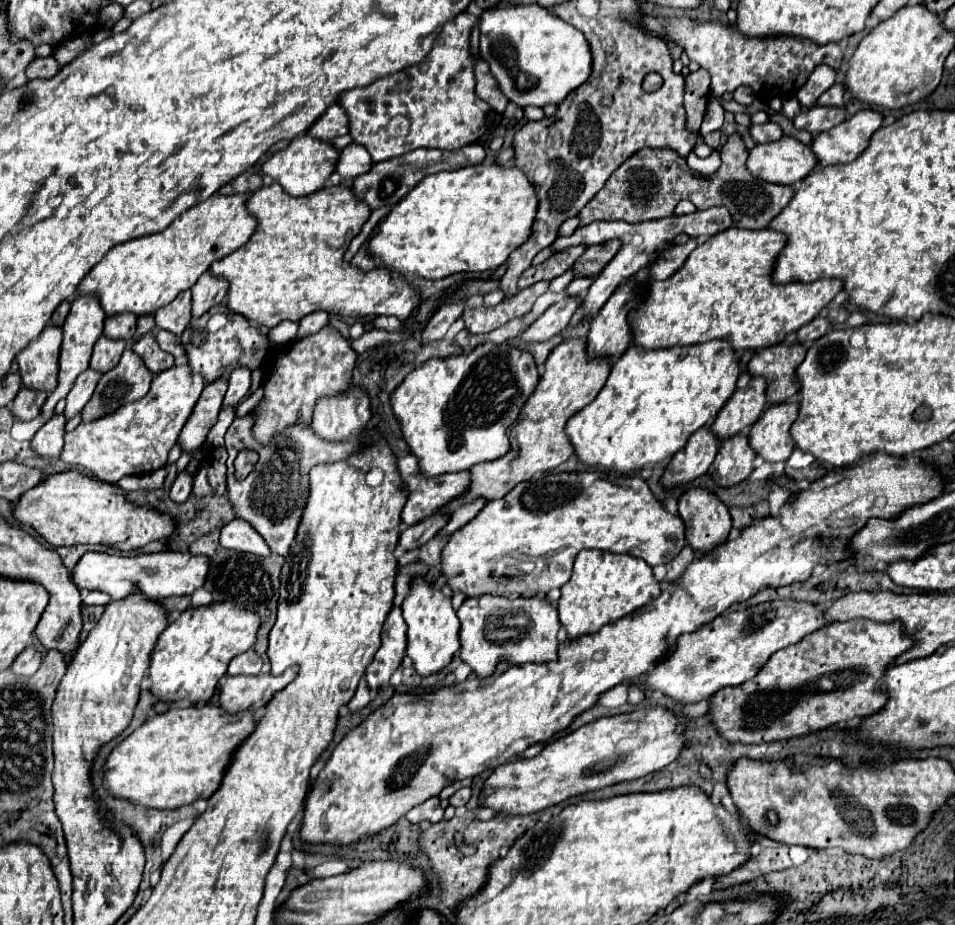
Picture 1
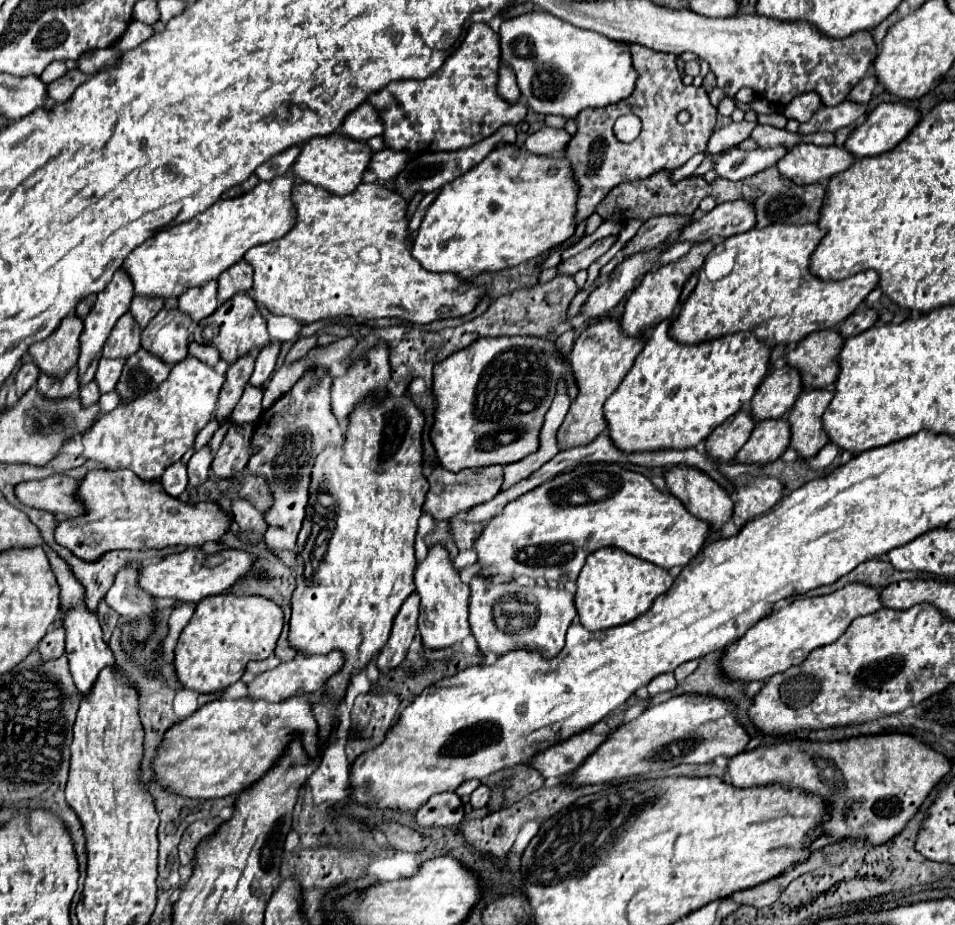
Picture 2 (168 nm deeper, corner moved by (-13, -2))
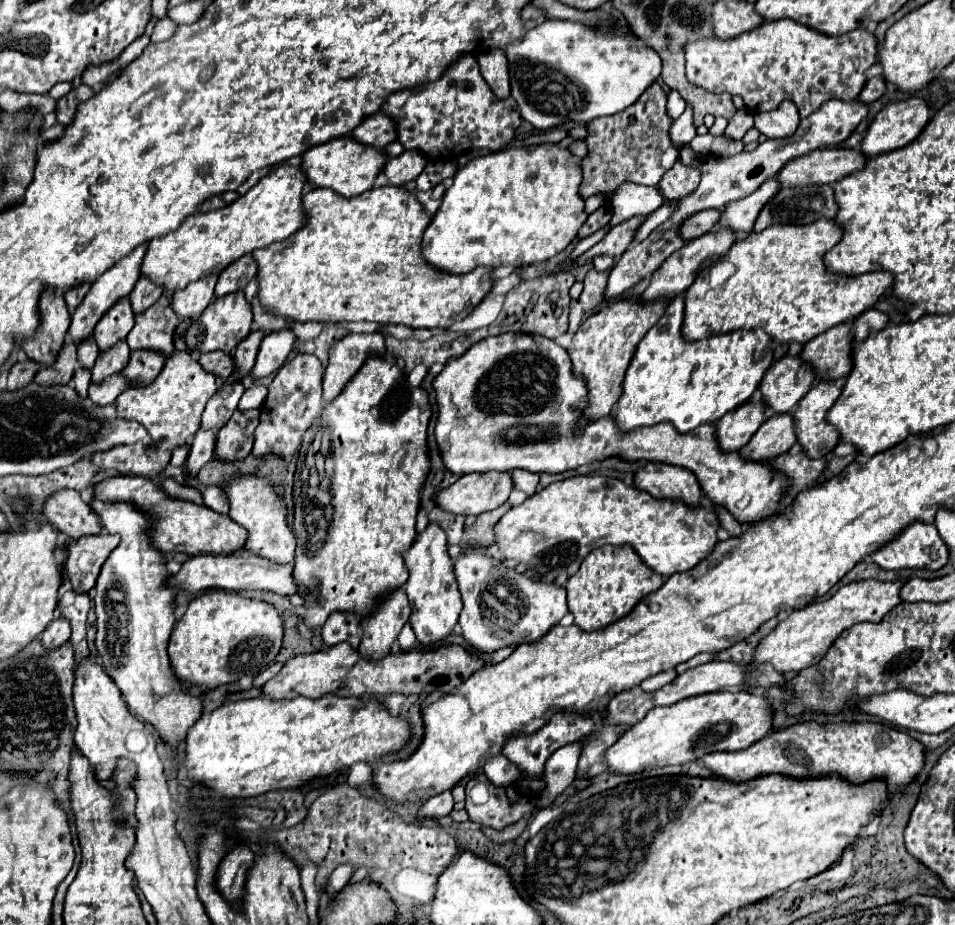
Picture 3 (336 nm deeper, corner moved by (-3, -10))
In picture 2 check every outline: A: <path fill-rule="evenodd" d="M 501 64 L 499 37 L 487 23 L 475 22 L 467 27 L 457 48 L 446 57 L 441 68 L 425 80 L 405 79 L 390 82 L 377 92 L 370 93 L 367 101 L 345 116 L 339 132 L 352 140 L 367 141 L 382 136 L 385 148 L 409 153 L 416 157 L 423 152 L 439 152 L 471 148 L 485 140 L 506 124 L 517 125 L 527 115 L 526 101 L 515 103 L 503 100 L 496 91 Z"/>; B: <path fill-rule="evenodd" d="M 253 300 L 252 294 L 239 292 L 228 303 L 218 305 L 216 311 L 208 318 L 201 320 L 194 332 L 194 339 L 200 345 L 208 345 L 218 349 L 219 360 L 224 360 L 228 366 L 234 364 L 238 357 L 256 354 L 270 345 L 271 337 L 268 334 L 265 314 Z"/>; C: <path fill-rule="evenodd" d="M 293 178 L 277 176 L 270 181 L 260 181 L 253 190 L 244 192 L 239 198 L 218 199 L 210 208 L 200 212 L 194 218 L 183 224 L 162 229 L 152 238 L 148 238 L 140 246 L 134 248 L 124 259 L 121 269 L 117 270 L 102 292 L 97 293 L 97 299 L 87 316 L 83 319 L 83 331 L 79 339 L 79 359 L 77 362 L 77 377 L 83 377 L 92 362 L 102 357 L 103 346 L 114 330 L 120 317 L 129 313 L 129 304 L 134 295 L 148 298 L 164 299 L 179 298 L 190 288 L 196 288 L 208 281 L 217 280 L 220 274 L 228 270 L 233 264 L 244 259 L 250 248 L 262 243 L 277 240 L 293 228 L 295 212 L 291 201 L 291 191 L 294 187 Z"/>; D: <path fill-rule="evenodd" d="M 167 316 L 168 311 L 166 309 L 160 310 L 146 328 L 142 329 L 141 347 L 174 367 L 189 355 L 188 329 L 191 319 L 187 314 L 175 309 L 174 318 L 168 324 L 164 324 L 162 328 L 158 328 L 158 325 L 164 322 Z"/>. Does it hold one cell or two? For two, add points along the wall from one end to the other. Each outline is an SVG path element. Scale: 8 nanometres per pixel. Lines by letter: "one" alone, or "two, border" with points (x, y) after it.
A: two, border (367, 100), (381, 120), (381, 135)
B: one
C: two, border (121, 268), (131, 281), (134, 294)
D: one

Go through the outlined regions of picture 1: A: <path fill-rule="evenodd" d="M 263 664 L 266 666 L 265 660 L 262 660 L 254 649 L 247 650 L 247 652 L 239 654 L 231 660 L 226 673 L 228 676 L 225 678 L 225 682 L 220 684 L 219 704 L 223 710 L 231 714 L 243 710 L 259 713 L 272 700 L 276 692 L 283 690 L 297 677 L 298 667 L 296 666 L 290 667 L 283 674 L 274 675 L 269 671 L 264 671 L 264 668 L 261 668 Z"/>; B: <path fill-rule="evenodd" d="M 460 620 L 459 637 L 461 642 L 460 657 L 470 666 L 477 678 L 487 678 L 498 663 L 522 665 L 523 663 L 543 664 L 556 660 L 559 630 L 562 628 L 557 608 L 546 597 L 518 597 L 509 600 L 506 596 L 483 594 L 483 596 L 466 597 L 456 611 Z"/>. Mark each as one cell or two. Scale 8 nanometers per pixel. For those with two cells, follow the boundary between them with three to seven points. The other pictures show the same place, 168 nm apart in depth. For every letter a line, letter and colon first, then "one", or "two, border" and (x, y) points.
A: two, border (264, 671), (256, 674), (228, 675)
B: one

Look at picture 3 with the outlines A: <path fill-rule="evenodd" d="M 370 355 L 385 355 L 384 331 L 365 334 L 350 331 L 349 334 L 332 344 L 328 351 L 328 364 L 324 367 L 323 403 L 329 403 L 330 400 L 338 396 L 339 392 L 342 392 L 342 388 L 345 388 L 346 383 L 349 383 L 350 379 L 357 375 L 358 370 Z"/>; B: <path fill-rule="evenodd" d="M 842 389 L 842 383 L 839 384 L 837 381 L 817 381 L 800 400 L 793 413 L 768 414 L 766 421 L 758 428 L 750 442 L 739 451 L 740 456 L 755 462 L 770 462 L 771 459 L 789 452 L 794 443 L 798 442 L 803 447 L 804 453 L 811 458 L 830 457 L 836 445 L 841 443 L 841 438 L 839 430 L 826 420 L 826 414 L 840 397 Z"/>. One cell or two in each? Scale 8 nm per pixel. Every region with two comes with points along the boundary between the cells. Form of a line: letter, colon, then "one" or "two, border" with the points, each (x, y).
A: one
B: two, border (793, 413), (794, 431), (797, 441)

